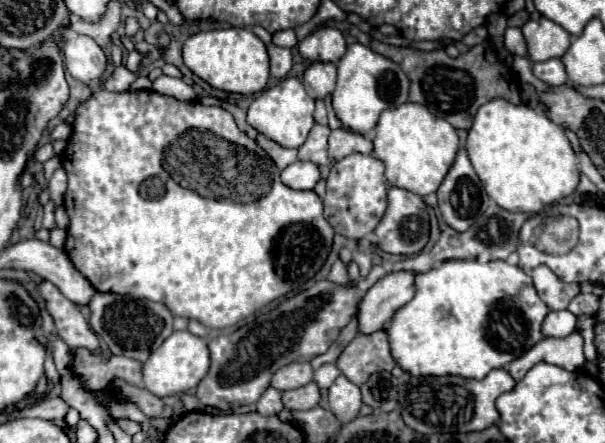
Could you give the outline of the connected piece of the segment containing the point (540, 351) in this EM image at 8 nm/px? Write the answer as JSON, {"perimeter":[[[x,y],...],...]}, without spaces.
{"perimeter":[[[574,331],[572,335],[568,335],[564,339],[546,337],[540,343],[536,343],[530,351],[526,351],[522,357],[512,361],[508,373],[516,381],[520,381],[528,373],[528,369],[532,369],[540,361],[550,363],[550,365],[558,365],[568,371],[580,371],[586,361],[582,347],[584,347],[584,339],[578,331]]]}

